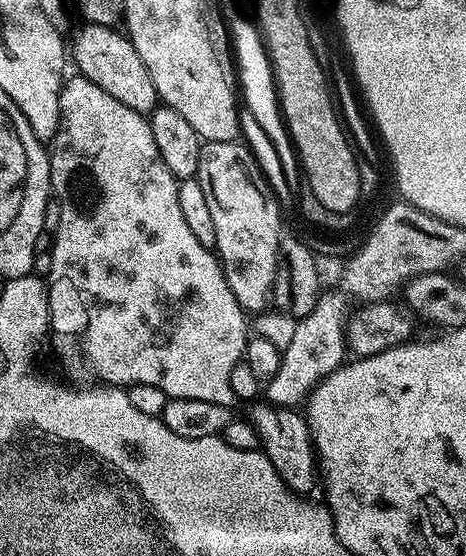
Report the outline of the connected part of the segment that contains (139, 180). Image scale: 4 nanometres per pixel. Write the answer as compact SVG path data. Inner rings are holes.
M73 76L72 79L69 77L60 90L60 126L50 141L48 159L50 160L52 192L58 206L60 202L60 215L57 218L55 215L54 218L56 239L52 242L50 269L60 272L62 266L68 266L68 262L76 262L76 258L82 258L82 262L80 262L82 266L106 262L110 270L112 268L120 270L118 276L122 272L128 272L128 276L140 280L140 284L142 284L140 294L144 300L148 300L148 302L144 302L144 308L148 310L146 316L134 316L134 326L118 326L118 330L114 330L114 326L112 326L112 330L110 330L112 338L106 338L106 340L100 338L100 346L96 344L96 350L90 350L90 352L96 352L92 356L91 364L88 365L91 372L98 374L103 383L117 388L150 384L154 388L162 388L162 392L166 392L168 399L206 400L231 407L234 399L230 388L230 372L234 372L234 368L245 357L245 350L250 339L250 322L244 319L247 318L246 311L240 307L238 300L234 300L234 292L230 292L230 284L226 284L226 276L223 268L220 267L219 257L202 244L198 244L198 240L190 232L190 227L186 225L186 220L182 217L178 205L180 182L172 175L170 168L166 168L166 164L162 164L162 156L158 156L158 144L154 144L154 132L150 132L147 117L134 112L134 108L126 108L126 104L114 100L114 96L110 96L110 92L102 92L102 88L98 88L98 84L94 84L94 80L86 80L79 76Z

